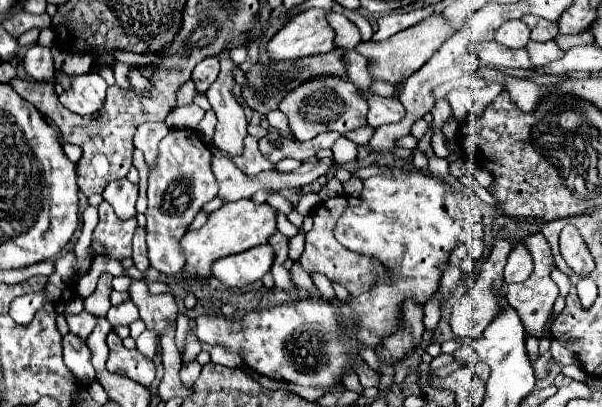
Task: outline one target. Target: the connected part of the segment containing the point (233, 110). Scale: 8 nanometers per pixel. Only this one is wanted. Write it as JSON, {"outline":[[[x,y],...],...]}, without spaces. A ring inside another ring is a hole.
{"outline":[[[231,48],[221,52],[219,56],[221,72],[217,80],[211,84],[211,88],[207,90],[207,96],[209,96],[211,108],[217,114],[217,128],[213,136],[215,144],[235,156],[243,148],[243,138],[247,134],[247,118],[241,104],[233,96],[233,86],[235,86],[233,72],[237,64],[231,60],[229,52]]]}

